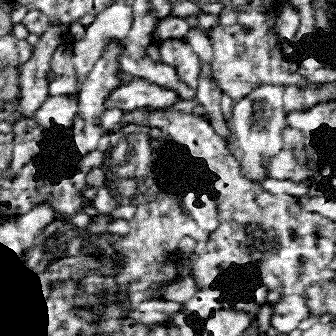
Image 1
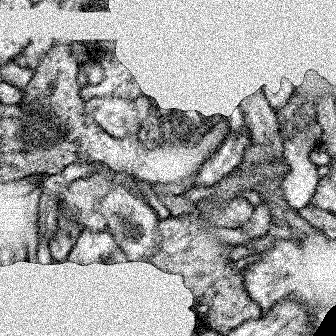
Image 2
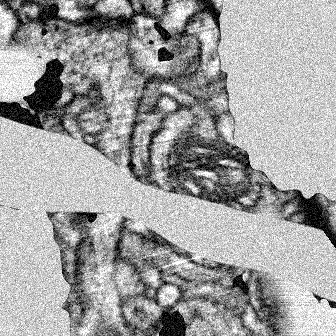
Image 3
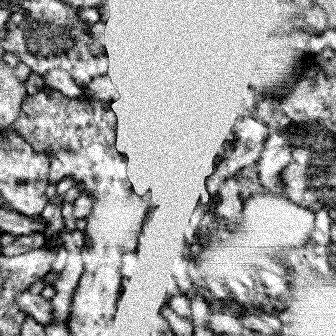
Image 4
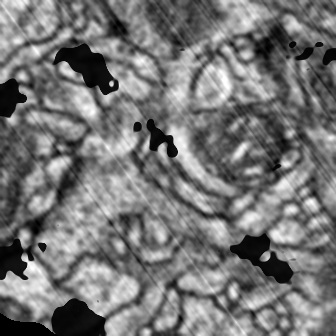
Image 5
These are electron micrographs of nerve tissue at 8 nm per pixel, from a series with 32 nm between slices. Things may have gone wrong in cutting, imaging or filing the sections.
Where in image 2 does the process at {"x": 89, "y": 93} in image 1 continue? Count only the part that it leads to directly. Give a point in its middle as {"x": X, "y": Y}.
{"x": 263, "y": 123}

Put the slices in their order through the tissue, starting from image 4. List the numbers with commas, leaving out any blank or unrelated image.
4, 3, 5, 2, 1

